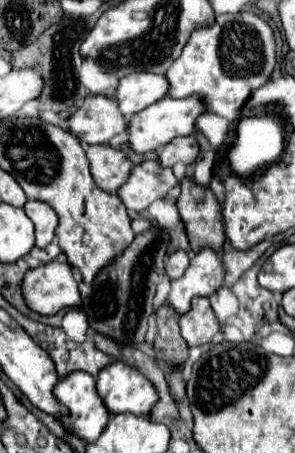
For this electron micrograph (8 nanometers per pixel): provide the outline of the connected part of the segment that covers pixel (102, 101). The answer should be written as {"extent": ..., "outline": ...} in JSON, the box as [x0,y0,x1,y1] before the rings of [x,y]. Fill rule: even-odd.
{"extent":[70,97,128,145],"outline":[[[86,97],[84,105],[76,109],[76,113],[70,117],[70,131],[84,143],[88,145],[104,145],[108,143],[114,135],[126,131],[128,119],[118,111],[118,103],[114,97]]]}

